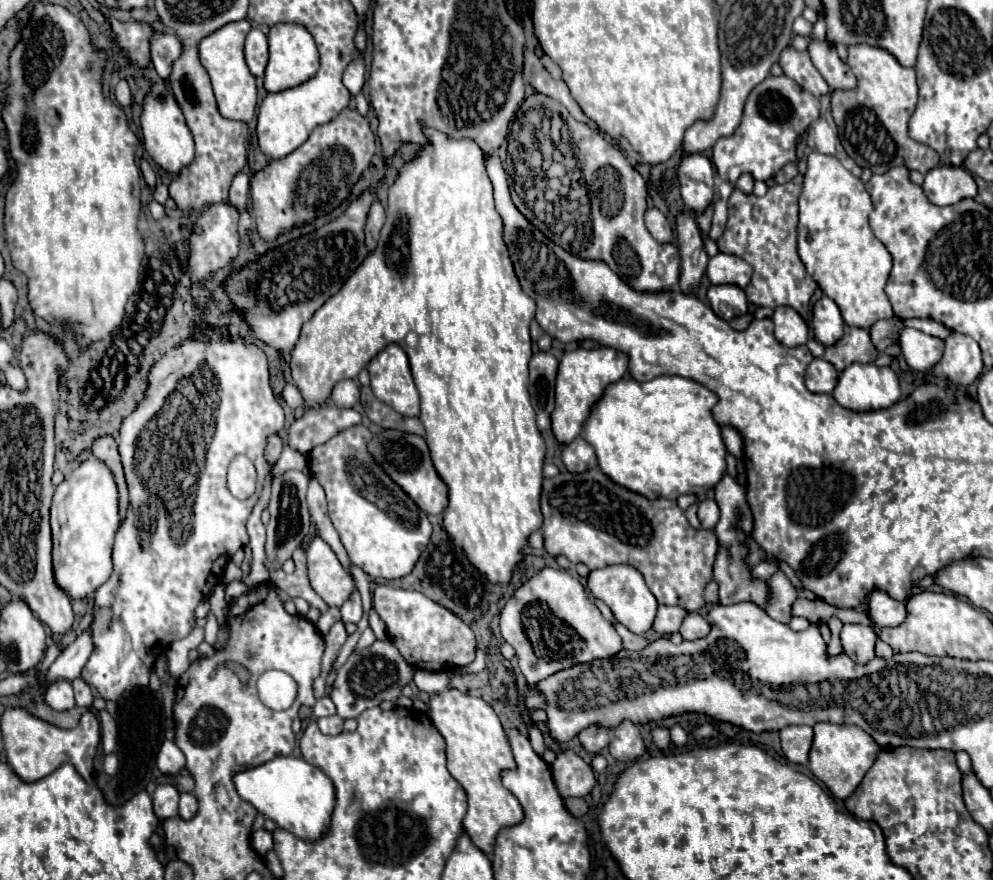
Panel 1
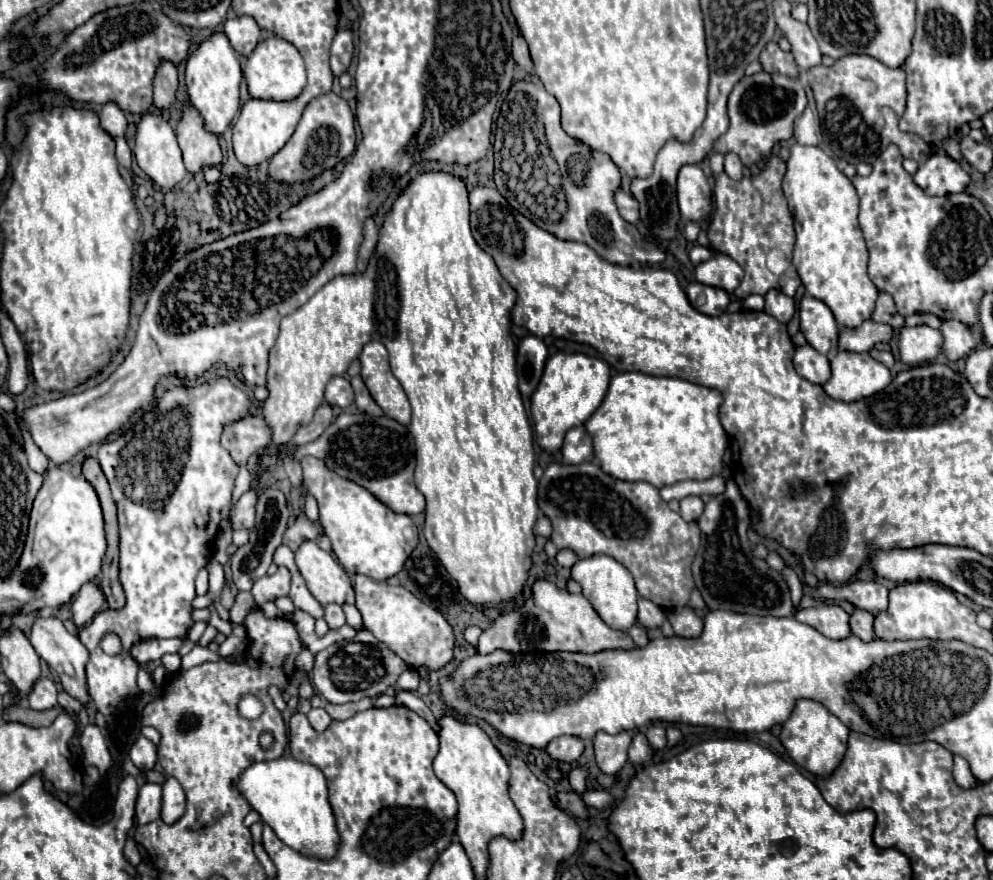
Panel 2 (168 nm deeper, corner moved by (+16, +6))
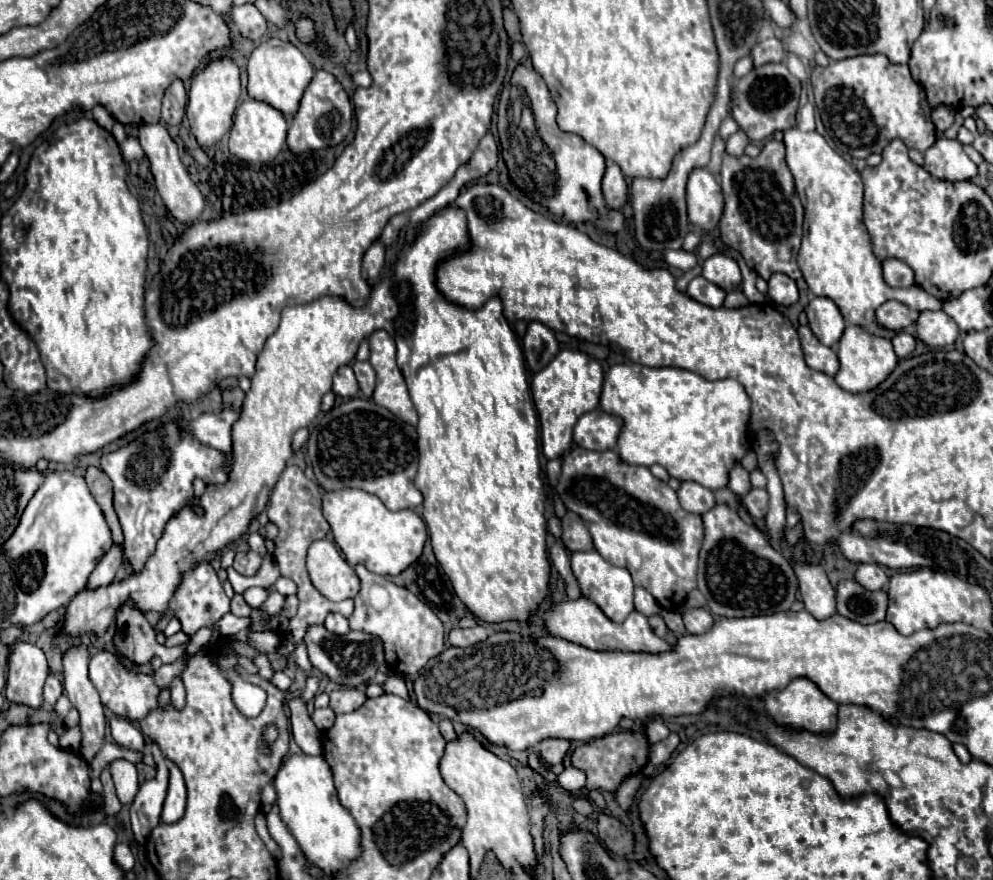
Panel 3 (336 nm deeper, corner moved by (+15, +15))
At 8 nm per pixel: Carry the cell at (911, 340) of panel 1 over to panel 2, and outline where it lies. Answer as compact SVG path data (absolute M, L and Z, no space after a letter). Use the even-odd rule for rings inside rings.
M904 326L898 332L898 354L906 366L918 366L938 356L942 348L942 334L930 326Z

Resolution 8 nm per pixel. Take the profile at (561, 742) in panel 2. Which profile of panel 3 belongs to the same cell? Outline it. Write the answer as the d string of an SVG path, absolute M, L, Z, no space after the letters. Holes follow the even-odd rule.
M545 739L539 743L539 757L547 765L557 765L569 751L569 741L565 739Z

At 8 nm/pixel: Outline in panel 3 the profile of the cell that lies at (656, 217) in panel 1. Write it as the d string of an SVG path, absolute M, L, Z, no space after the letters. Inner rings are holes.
M607 161L601 189L603 189L603 197L605 197L605 203L609 209L619 209L629 199L629 189L627 189L625 177L623 177L619 165L615 165L613 161Z

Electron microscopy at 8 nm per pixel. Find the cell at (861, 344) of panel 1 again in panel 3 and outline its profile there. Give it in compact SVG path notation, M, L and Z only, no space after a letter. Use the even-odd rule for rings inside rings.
M885 301L879 309L877 309L877 323L893 329L893 331L901 331L905 327L911 327L919 317L919 311L913 311L911 307L907 307L901 301Z

